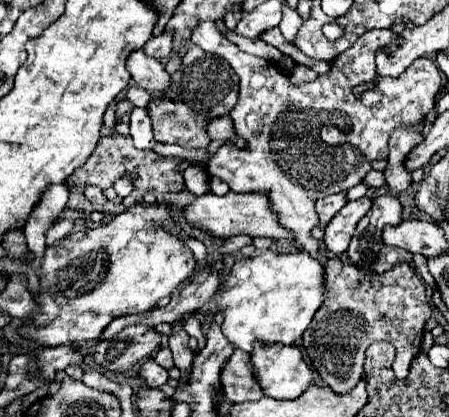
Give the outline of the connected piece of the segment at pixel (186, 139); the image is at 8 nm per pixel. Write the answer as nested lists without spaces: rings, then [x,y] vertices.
[[[190,46],[182,56],[182,66],[172,74],[170,88],[164,96],[154,96],[146,108],[152,128],[154,140],[164,144],[178,144],[182,148],[206,148],[210,138],[206,134],[206,126],[212,118],[226,116],[238,102],[238,76],[236,72],[224,64],[222,58],[206,56],[206,52],[198,46]]]

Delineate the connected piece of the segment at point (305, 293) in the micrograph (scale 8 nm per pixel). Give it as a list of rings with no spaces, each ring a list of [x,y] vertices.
[[[264,250],[260,256],[238,260],[230,268],[230,276],[224,276],[210,302],[194,310],[192,316],[204,324],[208,314],[222,314],[224,336],[236,350],[244,350],[248,354],[252,352],[256,340],[264,346],[290,346],[304,334],[314,318],[314,312],[320,308],[324,300],[324,286],[324,268],[318,260],[298,250],[290,254]]]

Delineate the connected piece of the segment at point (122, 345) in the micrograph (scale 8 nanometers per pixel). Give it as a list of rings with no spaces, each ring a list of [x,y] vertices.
[[[128,326],[120,334],[102,340],[92,352],[92,360],[110,372],[126,372],[160,344],[160,334],[152,326]]]

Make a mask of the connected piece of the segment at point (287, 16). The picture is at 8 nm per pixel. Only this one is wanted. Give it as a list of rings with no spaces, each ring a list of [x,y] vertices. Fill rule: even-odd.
[[[284,4],[284,16],[282,16],[282,22],[280,22],[280,30],[282,30],[284,38],[286,40],[294,40],[294,36],[296,36],[296,32],[298,32],[300,26],[302,26],[300,14]]]

